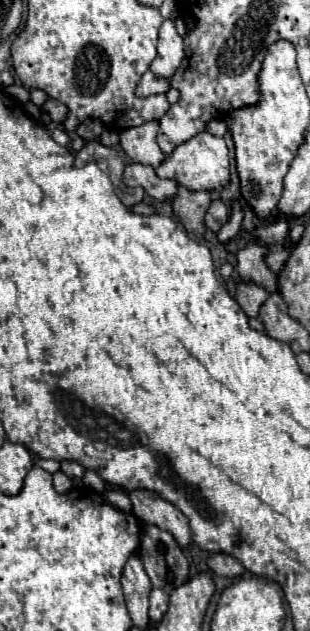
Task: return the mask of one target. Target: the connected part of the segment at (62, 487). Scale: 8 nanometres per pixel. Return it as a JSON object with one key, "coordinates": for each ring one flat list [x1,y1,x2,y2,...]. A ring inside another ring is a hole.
{"coordinates":[[64,472,54,474,54,488,58,494,66,494,72,488,72,480]]}

